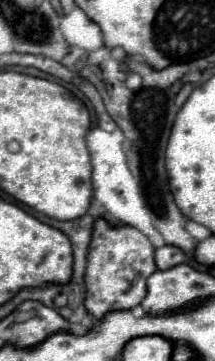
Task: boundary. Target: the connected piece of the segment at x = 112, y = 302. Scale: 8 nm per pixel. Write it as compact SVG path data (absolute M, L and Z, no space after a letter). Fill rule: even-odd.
M97 219L93 229L93 241L89 247L89 265L85 275L87 299L85 307L95 317L101 319L109 311L117 309L133 309L141 299L141 285L147 281L151 273L157 271L153 259L151 241L133 227L113 227L105 219ZM135 281L139 281L139 289L135 289Z

